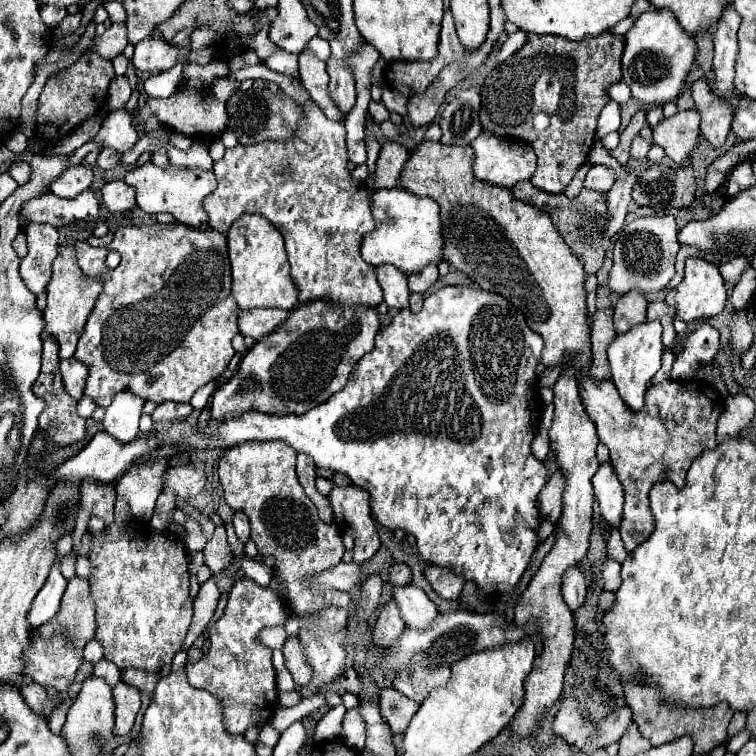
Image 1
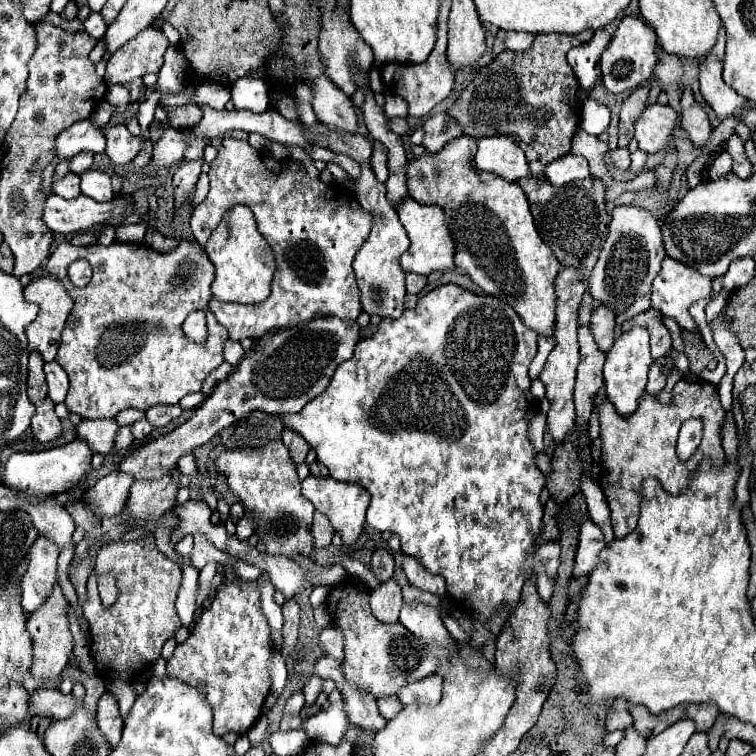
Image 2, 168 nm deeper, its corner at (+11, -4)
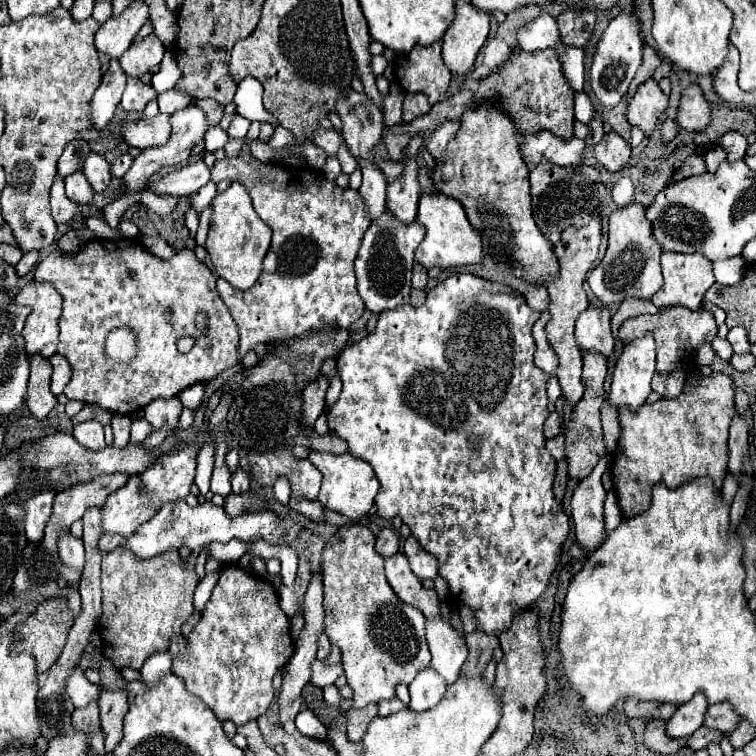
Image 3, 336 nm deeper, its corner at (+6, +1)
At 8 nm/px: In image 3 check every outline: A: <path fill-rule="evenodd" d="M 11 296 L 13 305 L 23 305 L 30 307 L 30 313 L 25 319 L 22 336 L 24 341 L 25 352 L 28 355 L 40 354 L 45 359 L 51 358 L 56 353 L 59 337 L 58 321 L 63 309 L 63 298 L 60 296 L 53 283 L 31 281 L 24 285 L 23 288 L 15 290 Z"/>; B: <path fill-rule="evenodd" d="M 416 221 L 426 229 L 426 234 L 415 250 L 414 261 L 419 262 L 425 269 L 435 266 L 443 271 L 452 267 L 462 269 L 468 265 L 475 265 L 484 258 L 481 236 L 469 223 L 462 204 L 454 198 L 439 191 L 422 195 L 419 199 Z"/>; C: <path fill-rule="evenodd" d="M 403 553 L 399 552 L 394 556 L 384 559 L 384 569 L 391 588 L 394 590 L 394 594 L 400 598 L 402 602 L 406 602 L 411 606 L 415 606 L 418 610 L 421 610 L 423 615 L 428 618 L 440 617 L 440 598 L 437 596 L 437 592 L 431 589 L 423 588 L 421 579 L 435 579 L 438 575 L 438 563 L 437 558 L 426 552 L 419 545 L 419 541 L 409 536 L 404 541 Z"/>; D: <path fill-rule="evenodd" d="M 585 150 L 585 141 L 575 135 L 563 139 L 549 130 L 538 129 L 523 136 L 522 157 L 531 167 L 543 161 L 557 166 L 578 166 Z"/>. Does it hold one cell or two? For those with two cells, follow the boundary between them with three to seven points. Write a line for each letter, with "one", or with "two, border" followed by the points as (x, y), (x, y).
A: one
B: one
C: two, border (403, 552), (408, 560), (409, 568), (420, 579)
D: one

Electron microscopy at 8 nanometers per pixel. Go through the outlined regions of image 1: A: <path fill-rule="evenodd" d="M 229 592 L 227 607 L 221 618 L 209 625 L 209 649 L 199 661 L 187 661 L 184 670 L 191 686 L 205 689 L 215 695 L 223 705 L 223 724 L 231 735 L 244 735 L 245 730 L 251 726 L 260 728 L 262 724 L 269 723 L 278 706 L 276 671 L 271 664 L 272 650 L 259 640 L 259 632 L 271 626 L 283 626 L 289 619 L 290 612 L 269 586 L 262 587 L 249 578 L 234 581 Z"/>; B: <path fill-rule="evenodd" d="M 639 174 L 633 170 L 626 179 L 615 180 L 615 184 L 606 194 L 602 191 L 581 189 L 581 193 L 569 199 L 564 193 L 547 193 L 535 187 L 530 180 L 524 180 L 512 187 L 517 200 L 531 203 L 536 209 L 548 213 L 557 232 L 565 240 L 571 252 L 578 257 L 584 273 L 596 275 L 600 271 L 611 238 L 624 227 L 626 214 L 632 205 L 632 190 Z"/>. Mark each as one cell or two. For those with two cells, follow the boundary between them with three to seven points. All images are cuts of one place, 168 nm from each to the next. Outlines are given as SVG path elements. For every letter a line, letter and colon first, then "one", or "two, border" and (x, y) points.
A: one
B: two, border (606, 194), (608, 220), (603, 236), (608, 241)

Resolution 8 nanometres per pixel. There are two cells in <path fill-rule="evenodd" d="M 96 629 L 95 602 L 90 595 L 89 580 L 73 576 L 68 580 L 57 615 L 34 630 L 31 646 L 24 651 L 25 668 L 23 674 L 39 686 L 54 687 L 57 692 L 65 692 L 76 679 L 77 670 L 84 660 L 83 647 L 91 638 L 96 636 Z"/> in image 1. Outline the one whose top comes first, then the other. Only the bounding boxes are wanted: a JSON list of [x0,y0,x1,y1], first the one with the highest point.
[[35,576,96,649],[23,630,84,692]]

